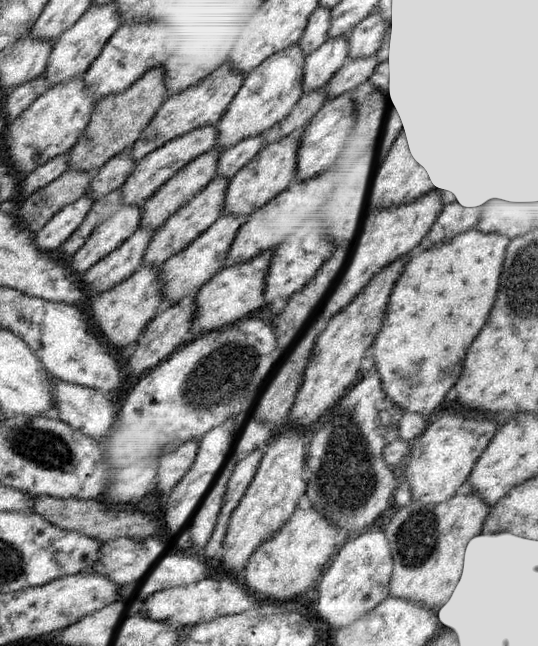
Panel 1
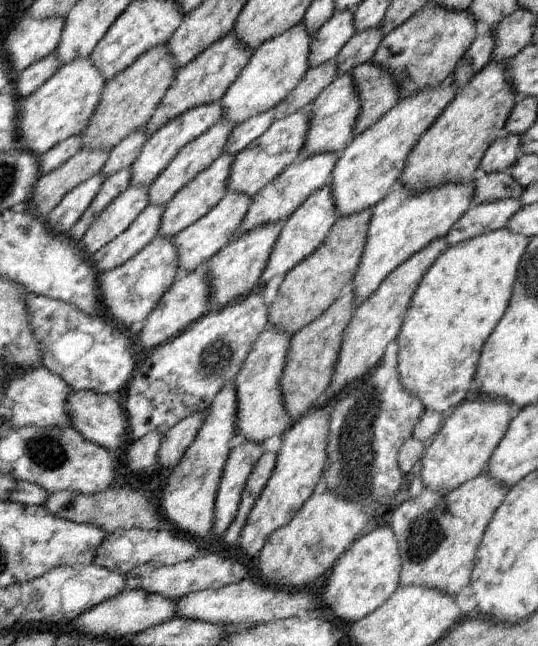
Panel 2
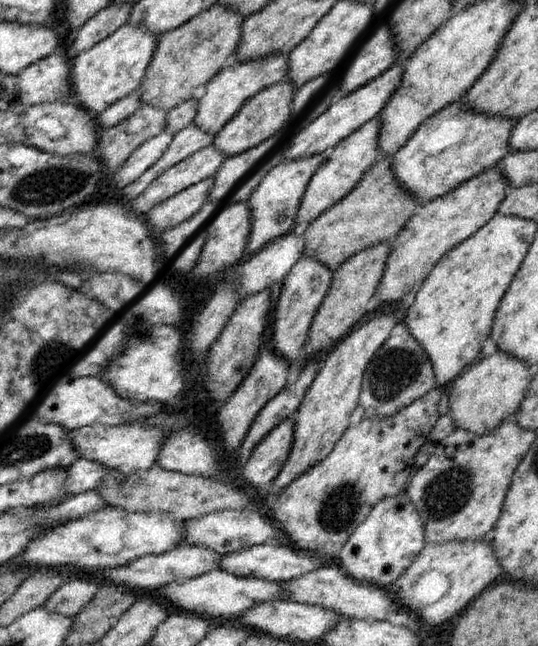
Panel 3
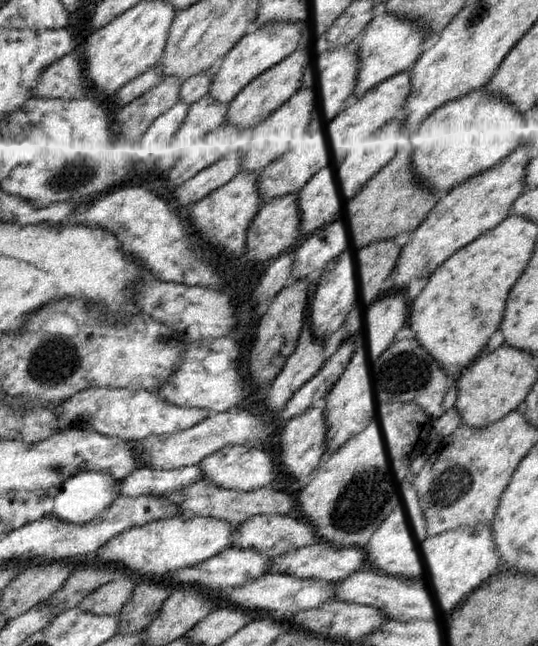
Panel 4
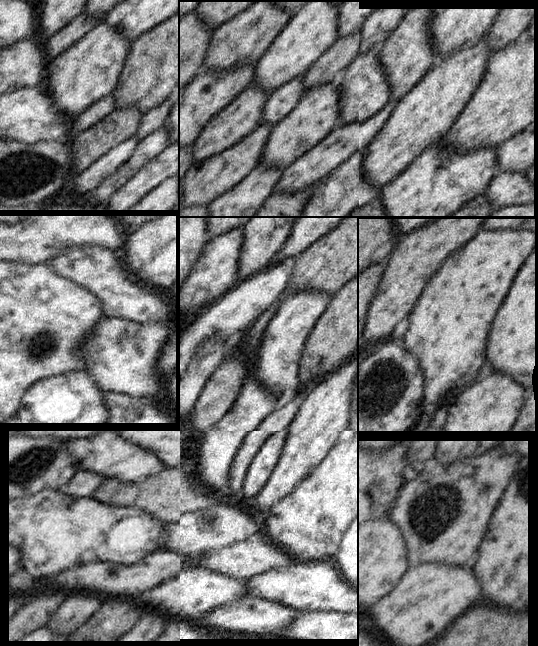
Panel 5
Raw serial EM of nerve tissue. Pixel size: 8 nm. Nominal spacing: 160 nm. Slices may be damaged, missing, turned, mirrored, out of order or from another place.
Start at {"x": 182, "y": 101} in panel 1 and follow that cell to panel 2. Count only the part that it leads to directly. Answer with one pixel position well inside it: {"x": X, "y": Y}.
{"x": 204, "y": 81}

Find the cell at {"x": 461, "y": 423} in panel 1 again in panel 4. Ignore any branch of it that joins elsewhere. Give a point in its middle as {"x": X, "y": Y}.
{"x": 499, "y": 383}

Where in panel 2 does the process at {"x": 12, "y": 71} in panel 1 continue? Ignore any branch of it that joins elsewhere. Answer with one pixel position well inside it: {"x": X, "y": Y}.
{"x": 33, "y": 40}

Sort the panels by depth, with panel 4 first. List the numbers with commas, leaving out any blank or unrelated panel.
4, 3, 5, 2, 1

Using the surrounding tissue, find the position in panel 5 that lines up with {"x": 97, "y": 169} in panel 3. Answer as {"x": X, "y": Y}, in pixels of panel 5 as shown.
{"x": 88, "y": 158}

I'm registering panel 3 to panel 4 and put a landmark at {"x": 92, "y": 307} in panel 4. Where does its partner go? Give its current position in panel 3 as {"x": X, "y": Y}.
{"x": 89, "y": 320}

